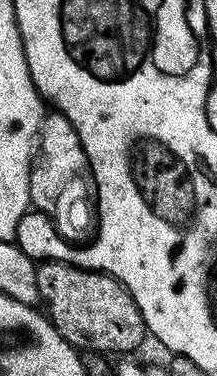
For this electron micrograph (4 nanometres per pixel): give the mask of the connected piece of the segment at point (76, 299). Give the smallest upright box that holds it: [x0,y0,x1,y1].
[35,260,148,352]

